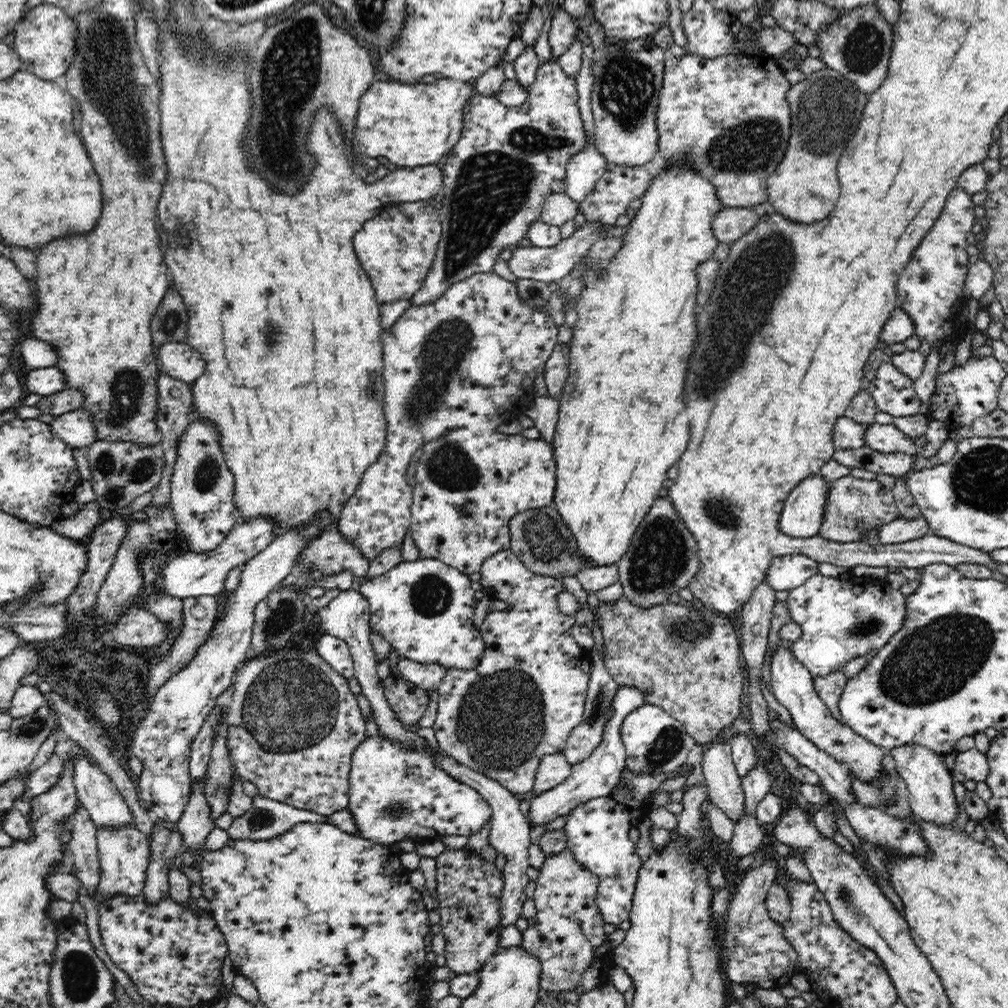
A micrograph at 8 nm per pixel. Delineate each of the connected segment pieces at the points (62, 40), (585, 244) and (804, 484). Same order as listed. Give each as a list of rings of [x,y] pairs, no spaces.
[[[42,2],[27,10],[20,22],[15,26],[13,48],[20,57],[22,68],[30,71],[38,78],[52,81],[66,74],[68,66],[74,60],[74,42],[78,36],[76,23],[64,9]]]
[[[586,221],[580,228],[576,228],[575,232],[569,238],[558,242],[556,246],[551,246],[550,248],[532,246],[516,249],[507,262],[508,266],[517,278],[542,280],[543,282],[548,282],[555,286],[561,278],[570,274],[570,271],[588,254],[588,251],[594,244],[608,238],[607,233],[611,228],[614,228],[614,226],[615,225],[602,225],[600,221],[597,221],[596,223]]]
[[[818,474],[805,478],[790,491],[784,502],[780,520],[778,520],[778,526],[784,535],[792,538],[810,538],[818,534],[823,523],[826,490],[828,490],[828,481],[822,479]]]

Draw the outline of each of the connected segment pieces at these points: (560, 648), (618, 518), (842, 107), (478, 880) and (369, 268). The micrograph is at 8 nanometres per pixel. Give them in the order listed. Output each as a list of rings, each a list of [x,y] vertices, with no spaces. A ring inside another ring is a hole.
[[[502,550],[496,554],[492,554],[482,562],[480,573],[480,584],[484,594],[498,600],[502,600],[510,606],[510,609],[495,611],[488,613],[484,622],[480,625],[485,650],[482,654],[482,659],[479,661],[472,671],[459,671],[458,669],[448,669],[438,687],[438,713],[433,724],[433,731],[438,742],[439,748],[458,762],[462,763],[467,768],[490,778],[494,782],[500,783],[506,790],[512,794],[525,795],[533,790],[533,784],[536,779],[536,774],[539,768],[542,757],[547,754],[560,754],[565,749],[568,737],[585,718],[585,702],[587,698],[587,689],[590,682],[590,674],[592,674],[592,650],[584,650],[576,643],[576,640],[570,634],[571,628],[577,624],[574,615],[566,615],[562,613],[558,607],[558,595],[566,591],[565,583],[562,579],[546,576],[544,574],[536,574],[532,572],[526,565],[518,559],[518,557],[510,550]]]
[[[682,163],[680,166],[670,166],[668,172],[662,172],[656,180],[652,181],[650,190],[641,198],[642,206],[637,210],[636,218],[631,220],[630,228],[623,240],[623,247],[615,257],[612,257],[605,266],[606,272],[595,285],[582,290],[580,300],[574,307],[578,320],[573,328],[573,337],[569,342],[569,375],[564,384],[563,392],[559,399],[559,416],[556,422],[556,430],[553,437],[553,457],[556,463],[556,486],[554,490],[553,506],[562,523],[570,529],[576,541],[576,559],[580,563],[586,563],[588,567],[609,567],[616,565],[628,552],[632,544],[634,533],[638,525],[644,520],[655,498],[662,488],[662,482],[666,480],[666,472],[670,466],[677,464],[690,437],[690,422],[684,406],[684,376],[688,366],[688,356],[694,350],[696,342],[696,296],[698,281],[694,278],[694,270],[698,262],[710,259],[712,250],[721,242],[714,237],[712,231],[713,216],[722,210],[722,204],[716,197],[716,190],[710,182],[693,170],[687,170]]]
[[[828,66],[806,74],[802,81],[790,86],[785,98],[792,113],[790,142],[786,156],[778,164],[777,170],[769,174],[767,179],[767,201],[774,207],[776,213],[794,222],[814,223],[823,220],[835,209],[842,188],[836,168],[846,143],[860,124],[868,97],[869,95],[858,90],[848,77]]]
[[[446,848],[434,860],[436,861],[437,902],[440,911],[440,920],[435,929],[442,932],[445,938],[446,966],[455,975],[478,973],[490,957],[504,950],[504,947],[499,946],[500,934],[504,929],[501,924],[501,898],[505,883],[503,872],[498,870],[494,863],[484,861],[464,848],[457,850]]]
[[[431,200],[388,205],[354,234],[355,253],[373,282],[380,305],[411,299],[418,292],[434,262],[441,235],[438,205]]]

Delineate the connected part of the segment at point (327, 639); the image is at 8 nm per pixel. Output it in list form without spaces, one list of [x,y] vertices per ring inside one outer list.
[[[324,633],[317,641],[315,652],[327,662],[328,666],[347,680],[355,677],[353,659],[344,640]]]

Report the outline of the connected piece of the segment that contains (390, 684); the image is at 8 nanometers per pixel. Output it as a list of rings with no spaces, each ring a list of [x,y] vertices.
[[[391,675],[381,682],[386,699],[396,718],[404,725],[415,726],[431,701],[426,691],[400,676]]]

